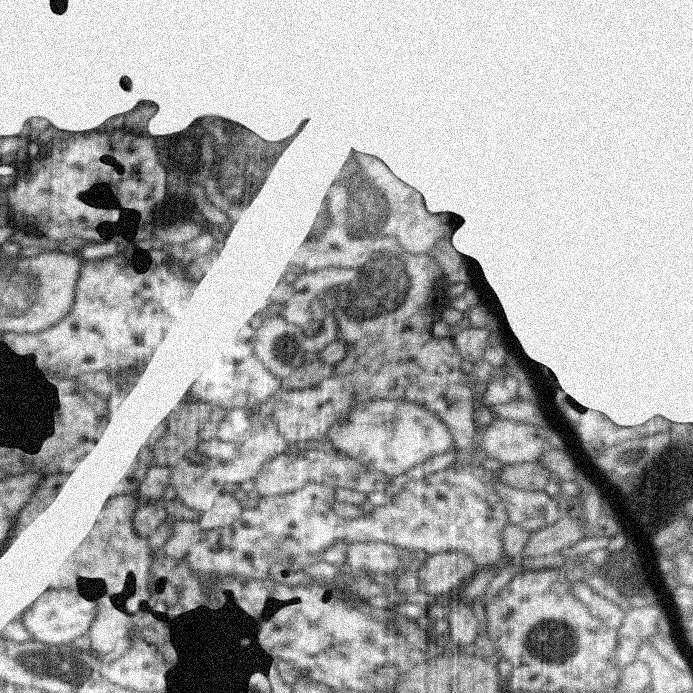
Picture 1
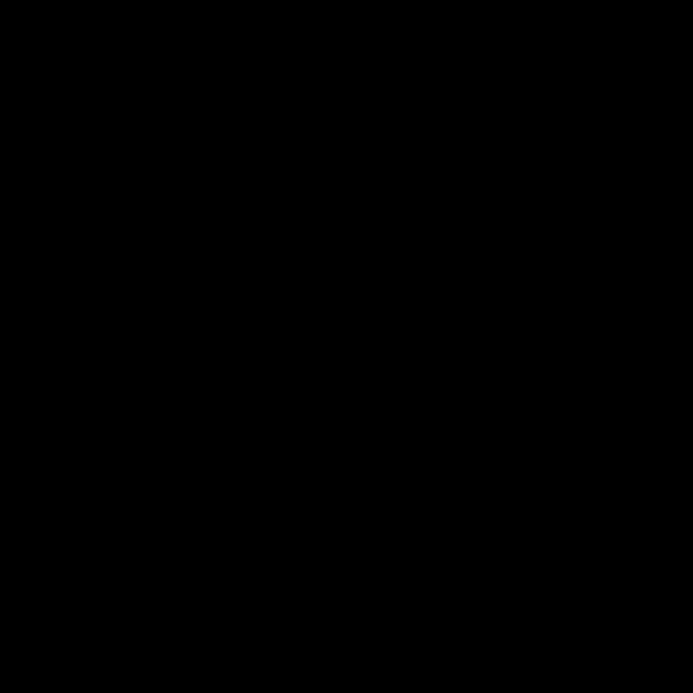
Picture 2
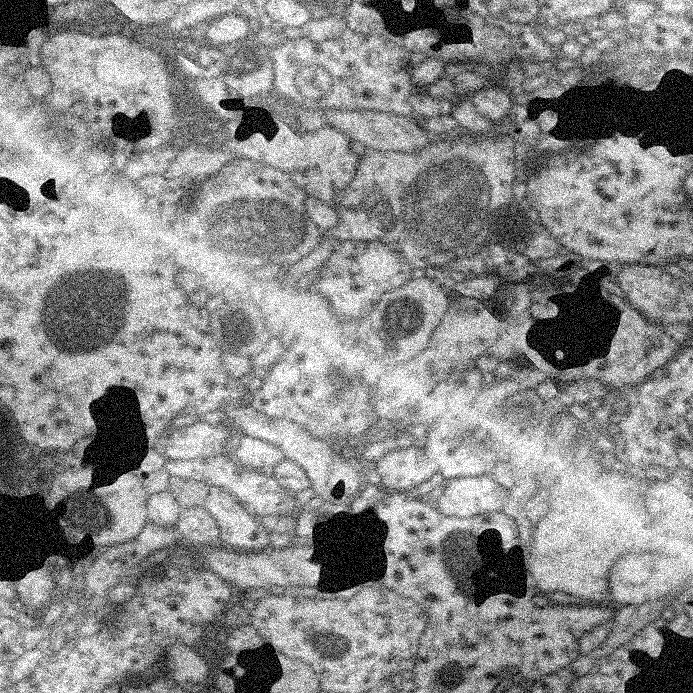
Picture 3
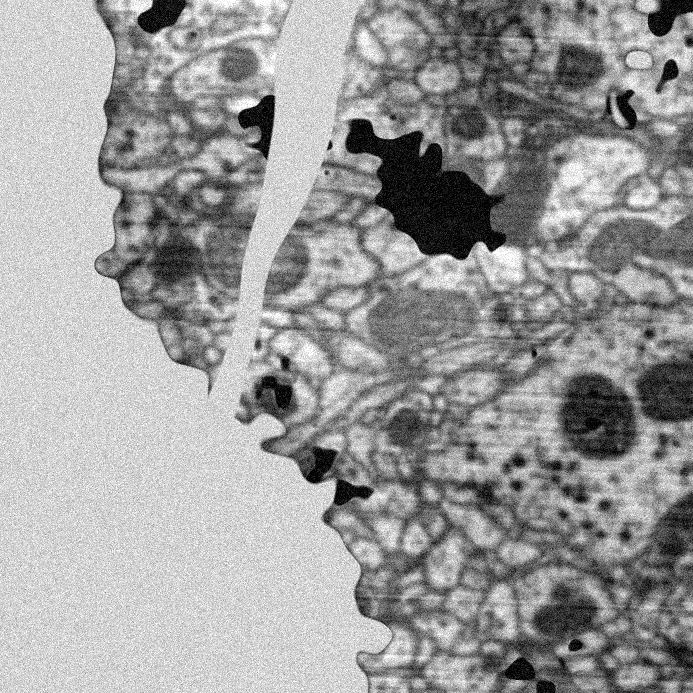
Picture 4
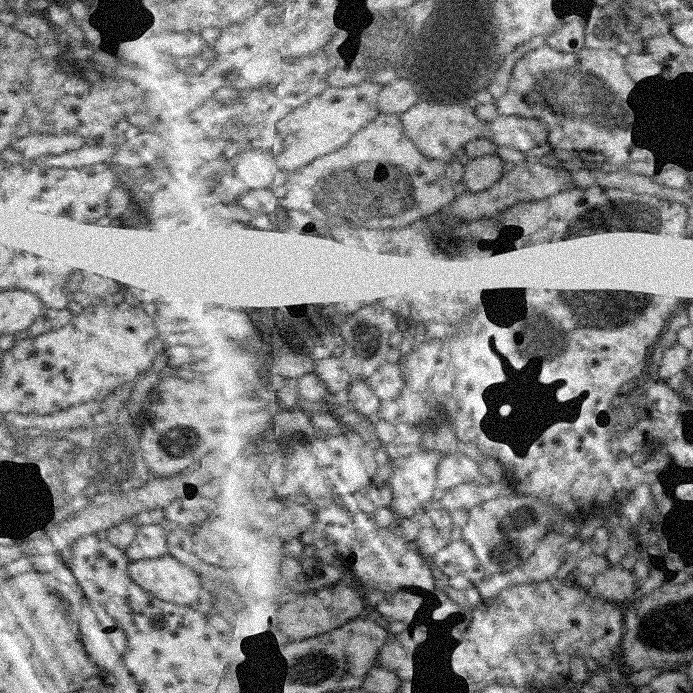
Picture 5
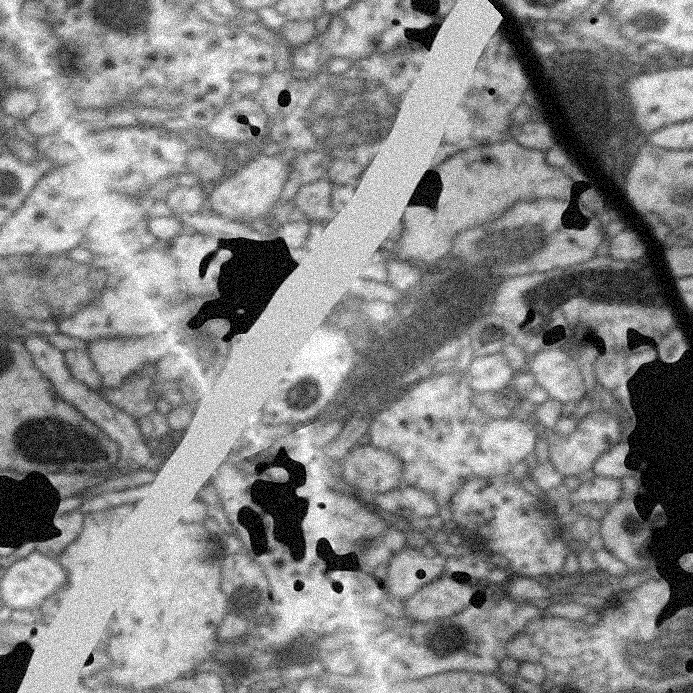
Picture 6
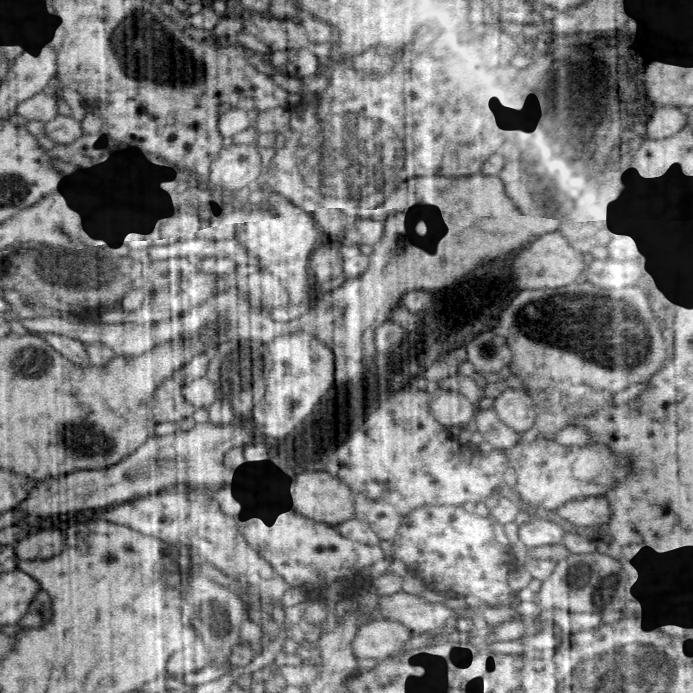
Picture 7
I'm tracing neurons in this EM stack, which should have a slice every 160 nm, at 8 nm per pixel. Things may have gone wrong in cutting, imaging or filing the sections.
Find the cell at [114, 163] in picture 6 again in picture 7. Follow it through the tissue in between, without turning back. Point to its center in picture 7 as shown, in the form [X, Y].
[58, 221]

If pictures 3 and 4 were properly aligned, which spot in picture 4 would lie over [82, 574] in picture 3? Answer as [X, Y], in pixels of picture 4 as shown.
[573, 667]

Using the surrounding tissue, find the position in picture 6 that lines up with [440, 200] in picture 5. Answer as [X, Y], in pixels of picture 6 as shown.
[580, 256]

